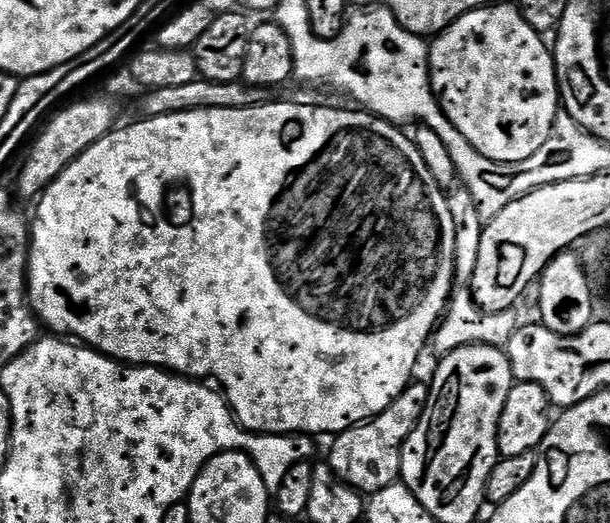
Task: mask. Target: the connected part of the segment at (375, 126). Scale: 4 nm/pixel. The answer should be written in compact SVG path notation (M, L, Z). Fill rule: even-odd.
M266 100L256 106L243 108L203 108L202 110L188 110L164 114L154 118L141 118L122 130L110 129L104 138L91 144L80 156L71 162L53 182L45 187L36 203L37 215L31 218L31 233L29 236L29 273L27 275L27 293L29 304L37 315L38 323L45 326L46 331L57 336L68 336L78 343L98 350L117 362L130 366L158 366L160 370L168 370L186 378L212 381L223 391L229 407L237 418L237 423L245 430L254 434L329 434L336 436L360 422L368 422L379 412L383 412L395 401L410 382L414 381L417 370L417 361L421 353L426 352L430 345L434 331L445 317L449 308L450 299L453 297L455 285L455 220L451 220L451 208L446 191L431 176L431 168L419 156L419 148L415 148L412 137L404 134L400 125L388 122L375 114L369 113L364 108L353 110L340 110L337 106L308 106L305 102L272 102Z

